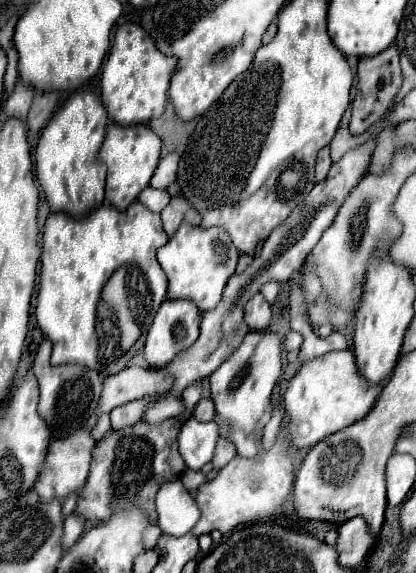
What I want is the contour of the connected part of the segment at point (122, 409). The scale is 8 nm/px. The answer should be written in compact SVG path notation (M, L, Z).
M164 394L160 396L146 396L146 398L140 398L140 400L134 400L134 402L128 402L124 406L118 406L110 412L110 420L112 420L112 428L116 430L122 430L124 426L130 426L130 424L136 424L144 418L144 406L148 406L148 402L156 402L156 398L162 398Z

